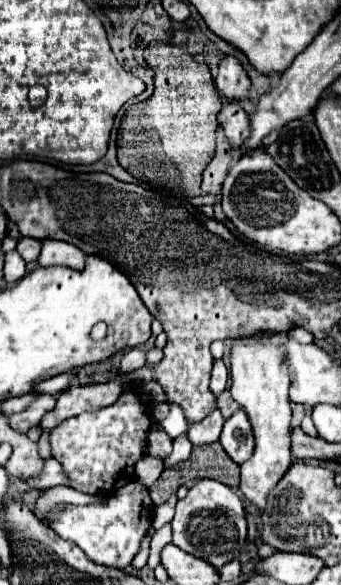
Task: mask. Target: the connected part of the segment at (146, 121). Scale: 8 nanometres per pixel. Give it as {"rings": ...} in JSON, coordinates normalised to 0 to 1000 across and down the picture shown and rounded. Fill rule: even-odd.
{"rings":[[[446,72],[422,89],[428,109],[452,120],[452,161],[440,171],[387,178],[358,202],[352,232],[346,232],[346,277],[352,284],[399,301],[422,315],[493,321],[499,315],[540,318],[557,335],[587,332],[587,304],[604,280],[622,274],[633,256],[633,219],[639,219],[639,191],[651,185],[651,168],[628,150],[628,137],[616,116],[604,109],[575,109],[569,99],[522,82],[481,72]]]}

